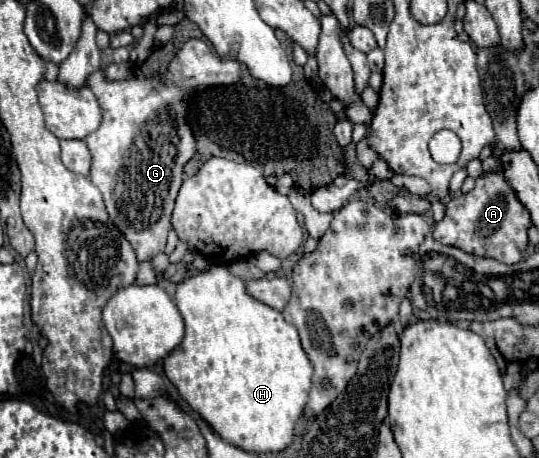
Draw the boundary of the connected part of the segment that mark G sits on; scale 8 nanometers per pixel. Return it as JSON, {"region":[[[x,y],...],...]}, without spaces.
{"region":[[[207,47],[203,57],[193,57],[189,49],[183,49],[169,63],[165,75],[107,81],[105,71],[99,69],[87,79],[103,111],[99,129],[87,135],[87,147],[93,155],[89,177],[103,193],[111,221],[125,233],[139,261],[151,259],[165,249],[171,211],[183,183],[183,167],[197,153],[189,123],[193,99],[203,89],[235,85],[239,79],[239,63],[221,61]]]}

